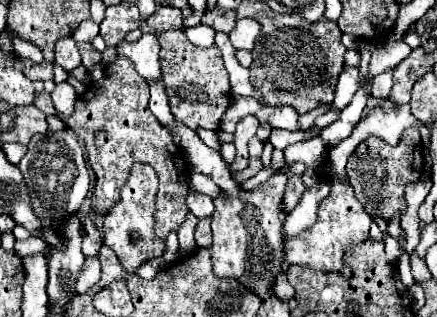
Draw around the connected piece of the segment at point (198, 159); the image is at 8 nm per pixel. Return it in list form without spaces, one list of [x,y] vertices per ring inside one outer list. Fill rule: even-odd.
[[[147,80],[147,84],[149,84],[149,92],[151,92],[149,110],[153,112],[153,116],[163,126],[167,126],[171,130],[173,140],[177,142],[177,146],[181,146],[181,150],[187,156],[189,170],[209,176],[223,190],[221,192],[223,196],[217,196],[213,200],[215,202],[215,212],[211,214],[211,230],[213,230],[211,262],[213,262],[213,272],[217,276],[237,278],[245,288],[249,288],[261,300],[265,300],[265,298],[271,296],[271,288],[273,288],[273,294],[277,298],[291,300],[293,294],[295,294],[295,290],[287,282],[285,272],[281,272],[281,258],[283,258],[283,232],[281,232],[281,228],[285,230],[285,234],[297,234],[297,232],[307,230],[307,226],[311,222],[315,222],[319,200],[323,200],[323,196],[329,194],[331,184],[321,178],[315,186],[307,188],[303,192],[301,200],[297,202],[297,206],[287,214],[285,224],[281,224],[279,206],[283,202],[283,190],[285,190],[285,184],[287,184],[287,176],[275,174],[265,184],[261,184],[261,188],[255,188],[253,192],[239,190],[239,184],[233,180],[233,176],[231,176],[229,170],[229,164],[221,158],[221,154],[217,150],[211,150],[209,146],[205,146],[201,142],[201,138],[193,130],[189,130],[181,122],[175,122],[173,114],[169,112],[165,84],[161,80]],[[275,228],[279,230],[279,234],[275,234]]]

